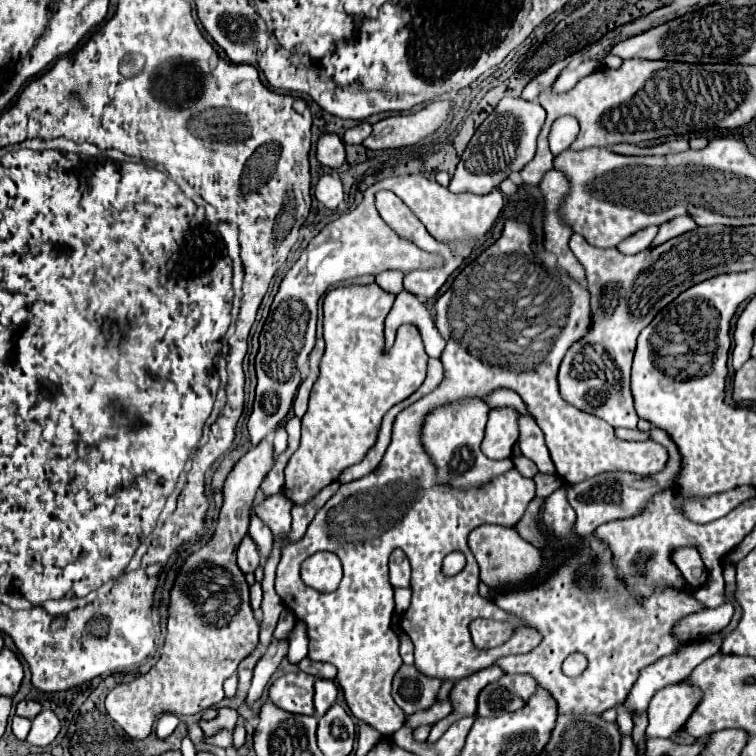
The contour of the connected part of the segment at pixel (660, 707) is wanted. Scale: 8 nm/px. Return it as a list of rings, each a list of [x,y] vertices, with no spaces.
[[[672,684],[658,690],[648,706],[646,736],[668,738],[678,732],[700,702],[698,696],[700,692],[688,684]]]

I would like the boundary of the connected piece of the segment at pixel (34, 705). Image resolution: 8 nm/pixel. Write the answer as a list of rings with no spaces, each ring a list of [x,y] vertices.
[[[22,700],[18,706],[16,706],[16,714],[18,716],[24,716],[24,718],[34,718],[38,712],[42,710],[42,706],[40,706],[40,702],[36,702],[36,700]]]

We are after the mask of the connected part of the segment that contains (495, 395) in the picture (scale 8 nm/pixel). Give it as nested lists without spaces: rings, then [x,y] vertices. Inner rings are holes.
[[[500,388],[500,390],[494,390],[492,394],[484,396],[484,402],[490,406],[490,408],[498,408],[498,406],[512,406],[516,408],[518,412],[524,415],[531,416],[522,398],[512,392],[512,390],[506,390],[506,388]]]

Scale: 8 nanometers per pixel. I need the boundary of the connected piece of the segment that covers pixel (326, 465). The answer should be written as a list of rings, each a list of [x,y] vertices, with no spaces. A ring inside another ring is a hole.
[[[376,284],[368,286],[340,286],[326,294],[324,298],[324,340],[326,352],[320,362],[320,378],[314,382],[308,410],[302,418],[302,438],[300,448],[292,454],[286,466],[284,494],[294,500],[294,504],[306,504],[316,492],[334,482],[340,472],[356,462],[360,462],[366,452],[374,446],[382,416],[398,402],[408,398],[418,390],[426,378],[428,356],[420,340],[420,332],[412,324],[398,328],[396,342],[390,350],[384,346],[384,318],[392,308],[394,294],[380,290]]]

